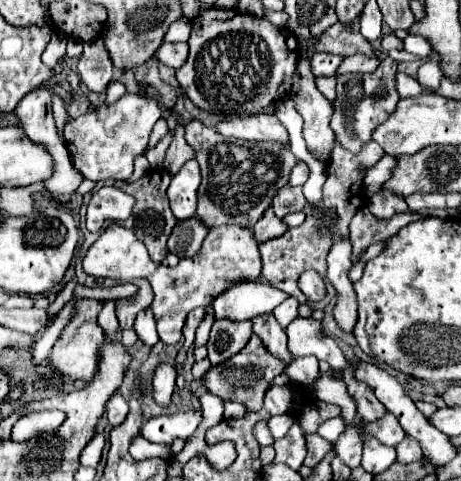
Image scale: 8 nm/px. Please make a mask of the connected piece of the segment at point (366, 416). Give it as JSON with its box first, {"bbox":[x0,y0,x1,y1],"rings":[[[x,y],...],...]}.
{"bbox":[341,369,385,421],"rings":[[[349,369],[349,373],[341,373],[341,375],[343,375],[343,381],[347,385],[349,395],[357,403],[357,415],[363,421],[377,421],[377,419],[381,419],[381,415],[385,413],[385,407],[373,395],[373,389],[367,383],[355,379],[355,371],[353,369]]]}

